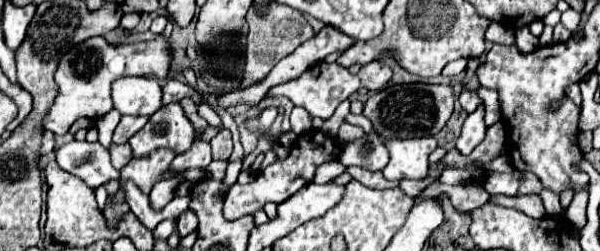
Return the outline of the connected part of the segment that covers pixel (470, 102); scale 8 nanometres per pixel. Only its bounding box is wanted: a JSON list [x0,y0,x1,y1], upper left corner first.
[460,91,482,113]

